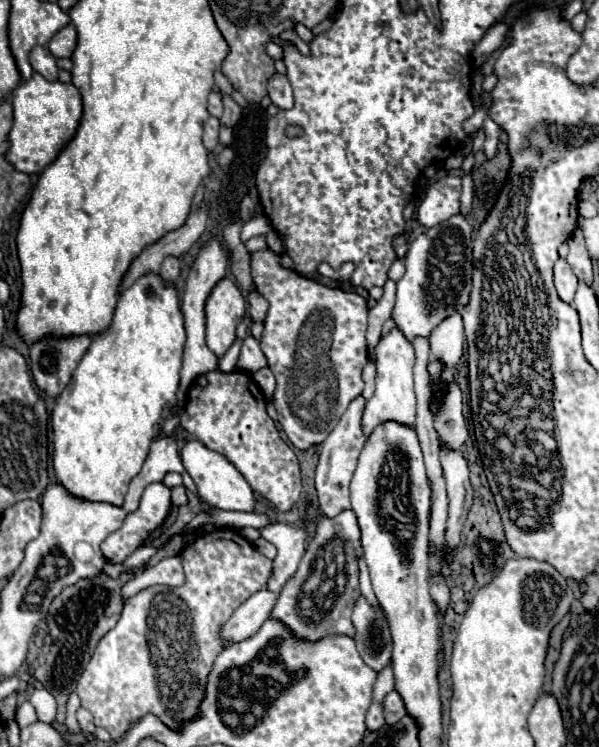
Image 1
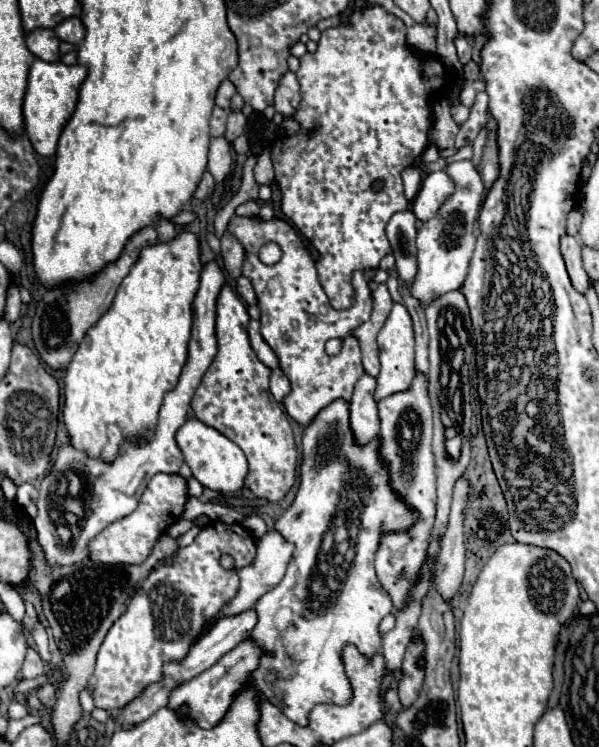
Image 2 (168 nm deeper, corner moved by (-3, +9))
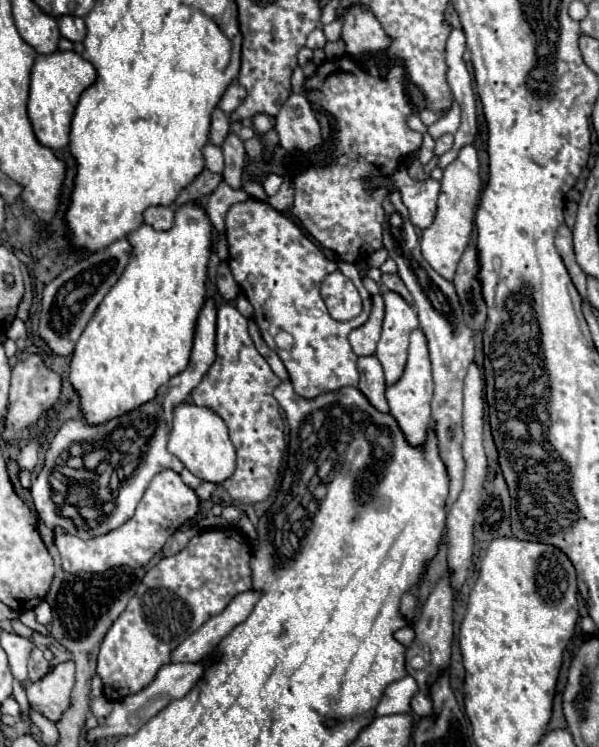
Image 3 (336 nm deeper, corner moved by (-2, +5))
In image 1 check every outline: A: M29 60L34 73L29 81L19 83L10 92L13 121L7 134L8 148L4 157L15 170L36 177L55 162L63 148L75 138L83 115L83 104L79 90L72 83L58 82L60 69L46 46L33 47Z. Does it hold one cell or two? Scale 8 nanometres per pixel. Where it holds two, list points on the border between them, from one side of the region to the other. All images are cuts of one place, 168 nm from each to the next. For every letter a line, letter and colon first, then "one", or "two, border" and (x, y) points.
A: two, border (34, 73), (40, 73), (47, 80), (57, 81)

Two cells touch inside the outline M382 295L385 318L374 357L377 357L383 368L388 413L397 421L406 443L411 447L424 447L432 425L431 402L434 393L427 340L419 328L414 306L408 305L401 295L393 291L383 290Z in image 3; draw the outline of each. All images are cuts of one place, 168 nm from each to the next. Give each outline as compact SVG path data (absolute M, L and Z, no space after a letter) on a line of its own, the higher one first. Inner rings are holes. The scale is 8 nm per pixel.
M382 291L385 303L385 318L382 333L376 347L379 363L383 368L386 388L395 385L405 370L408 359L410 336L419 328L417 312L401 295Z
M421 328L414 329L410 336L408 359L401 379L386 388L385 398L389 407L389 415L395 418L397 426L411 447L424 447L432 425L431 402L434 393L434 382L427 340Z

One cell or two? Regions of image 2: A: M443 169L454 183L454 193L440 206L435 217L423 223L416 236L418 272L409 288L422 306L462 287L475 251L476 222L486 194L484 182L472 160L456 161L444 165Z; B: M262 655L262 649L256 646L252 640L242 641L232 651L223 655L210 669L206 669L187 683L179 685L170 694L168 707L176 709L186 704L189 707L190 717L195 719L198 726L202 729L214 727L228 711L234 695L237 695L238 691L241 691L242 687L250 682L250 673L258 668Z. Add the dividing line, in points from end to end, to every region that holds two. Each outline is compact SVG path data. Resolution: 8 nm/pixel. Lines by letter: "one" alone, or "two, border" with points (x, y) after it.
A: one
B: one

